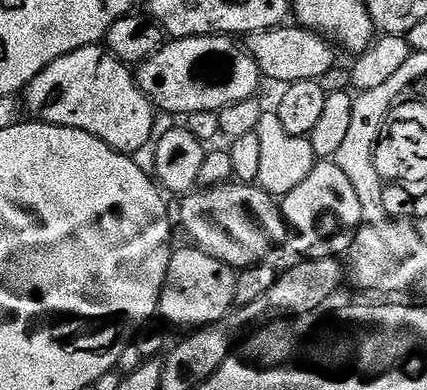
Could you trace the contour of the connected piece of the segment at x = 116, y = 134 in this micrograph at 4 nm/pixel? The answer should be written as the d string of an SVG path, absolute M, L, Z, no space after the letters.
M100 44L86 45L55 59L27 85L23 101L34 118L85 131L119 153L134 155L154 136L157 113L141 91L136 74Z

